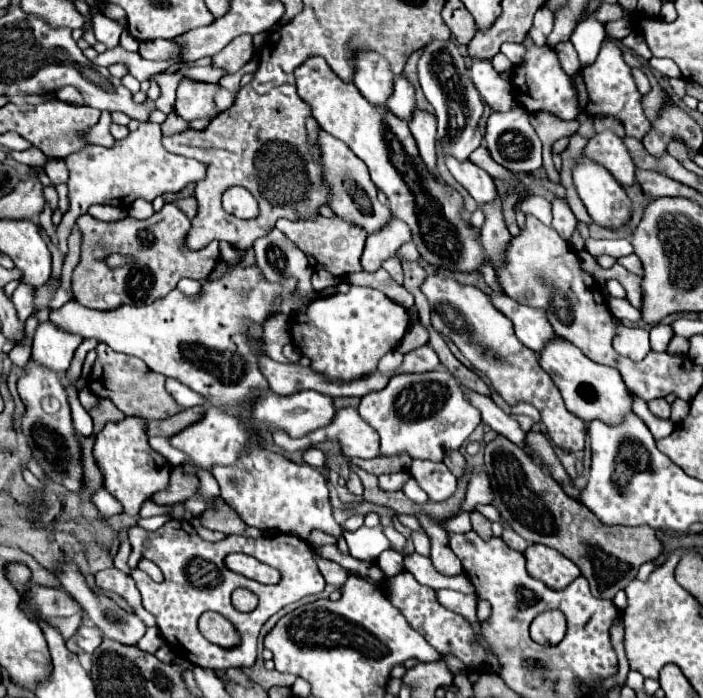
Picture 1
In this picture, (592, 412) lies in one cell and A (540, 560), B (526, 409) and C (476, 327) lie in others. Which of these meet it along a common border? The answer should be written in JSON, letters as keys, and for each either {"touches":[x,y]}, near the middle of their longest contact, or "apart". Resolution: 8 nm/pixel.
{"A":"apart","B":"apart","C":{"touches":[559,391]}}

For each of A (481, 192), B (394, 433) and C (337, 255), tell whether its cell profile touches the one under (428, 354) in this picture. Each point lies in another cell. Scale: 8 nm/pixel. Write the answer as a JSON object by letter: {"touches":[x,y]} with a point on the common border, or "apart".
{"A":"apart","B":{"touches":[418,372]},"C":"apart"}

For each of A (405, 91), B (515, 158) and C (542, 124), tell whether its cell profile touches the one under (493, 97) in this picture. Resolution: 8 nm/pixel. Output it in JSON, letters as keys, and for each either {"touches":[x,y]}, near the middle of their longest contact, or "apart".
{"A":"apart","B":{"touches":[503,111]},"C":"apart"}

